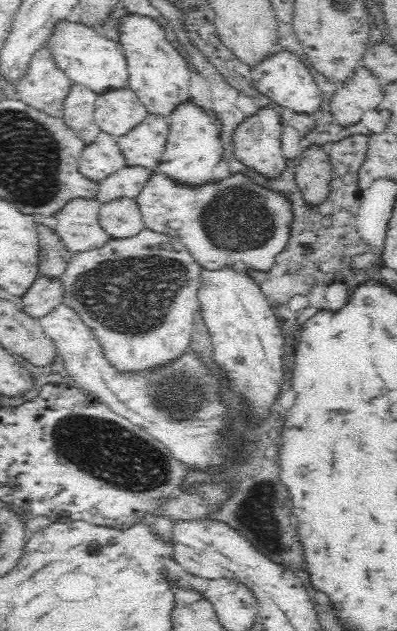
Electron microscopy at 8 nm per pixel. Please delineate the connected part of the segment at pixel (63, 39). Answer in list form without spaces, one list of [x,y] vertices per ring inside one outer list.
[[[64,19],[53,24],[51,35],[48,43],[52,43],[50,51],[57,67],[64,71],[72,83],[82,84],[96,94],[127,87],[127,63],[122,53],[123,48],[118,47],[118,43],[96,35],[90,26]]]

